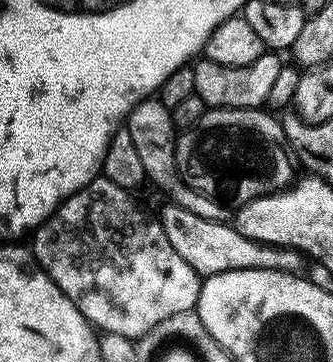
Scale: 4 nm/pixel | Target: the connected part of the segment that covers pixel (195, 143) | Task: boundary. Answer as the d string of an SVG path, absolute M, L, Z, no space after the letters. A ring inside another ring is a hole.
M215 107L207 109L196 126L183 130L177 136L174 156L182 180L194 191L210 199L226 201L235 194L235 184L242 186L242 199L251 203L265 195L282 193L295 182L296 160L290 149L290 142L281 122L271 112L252 107Z

